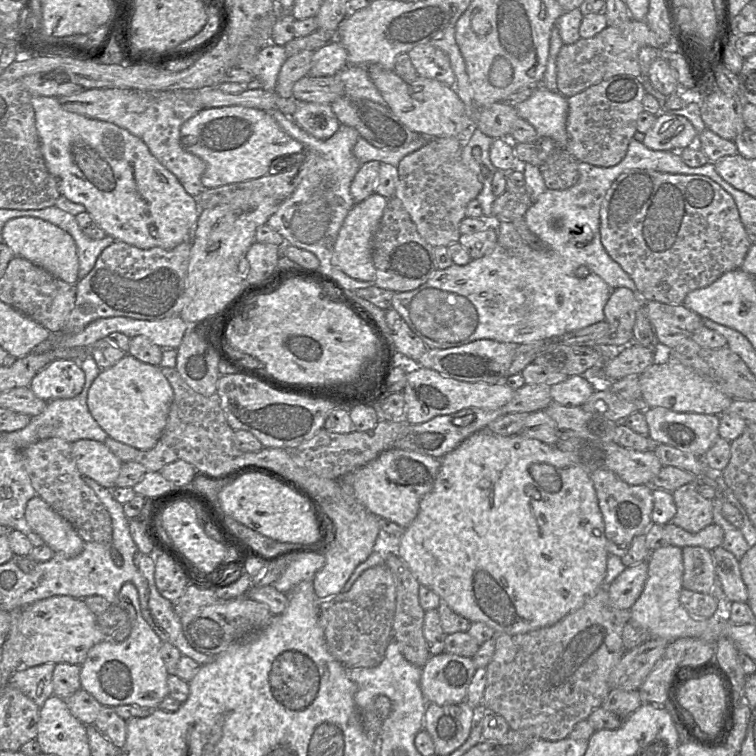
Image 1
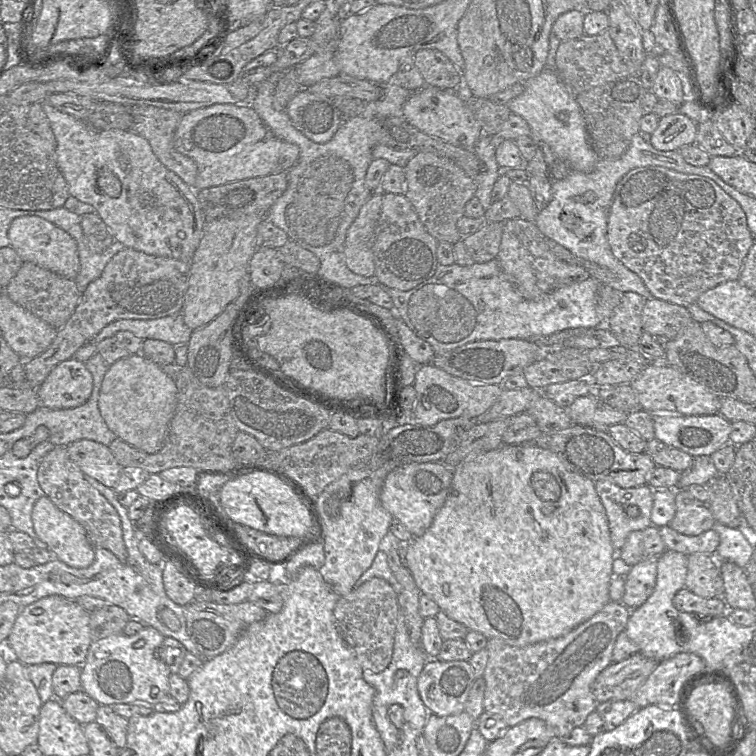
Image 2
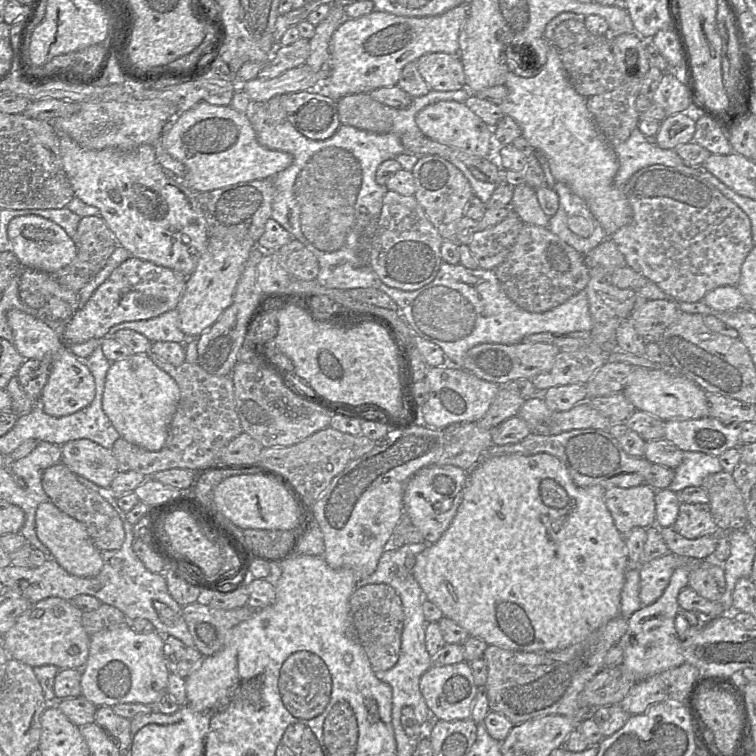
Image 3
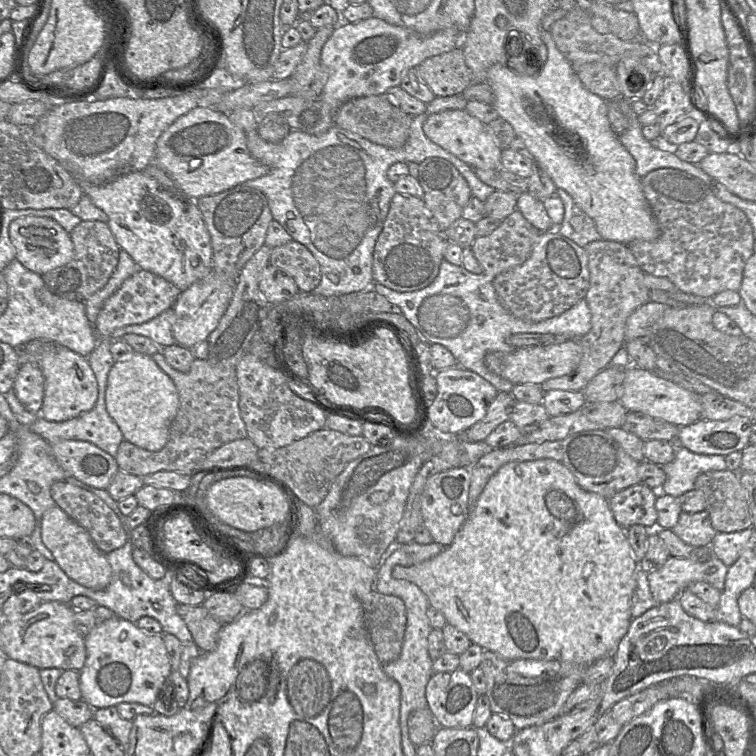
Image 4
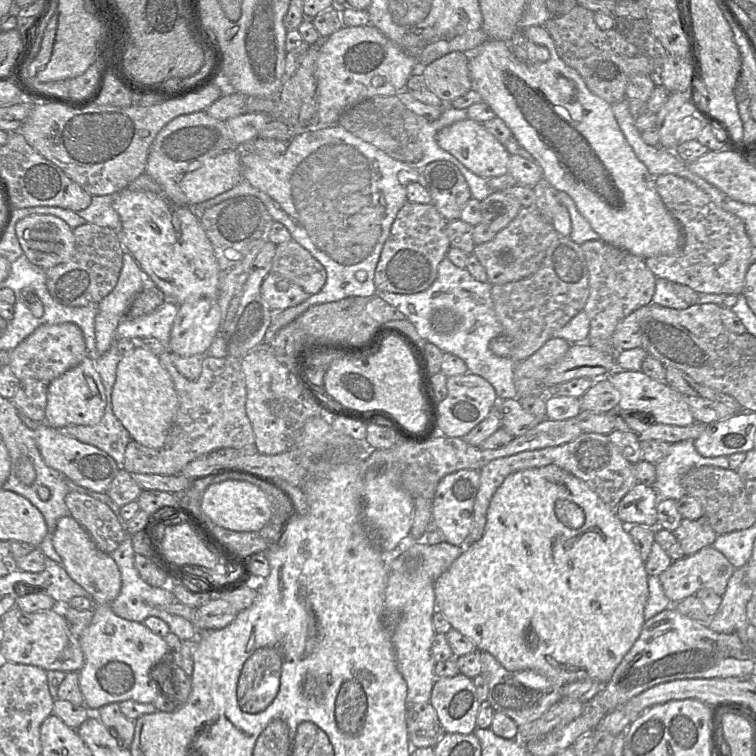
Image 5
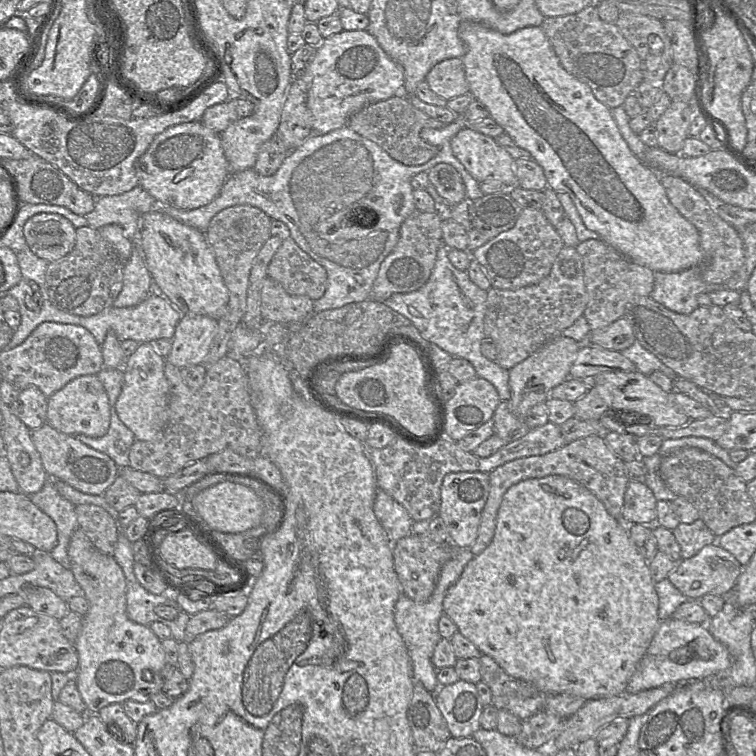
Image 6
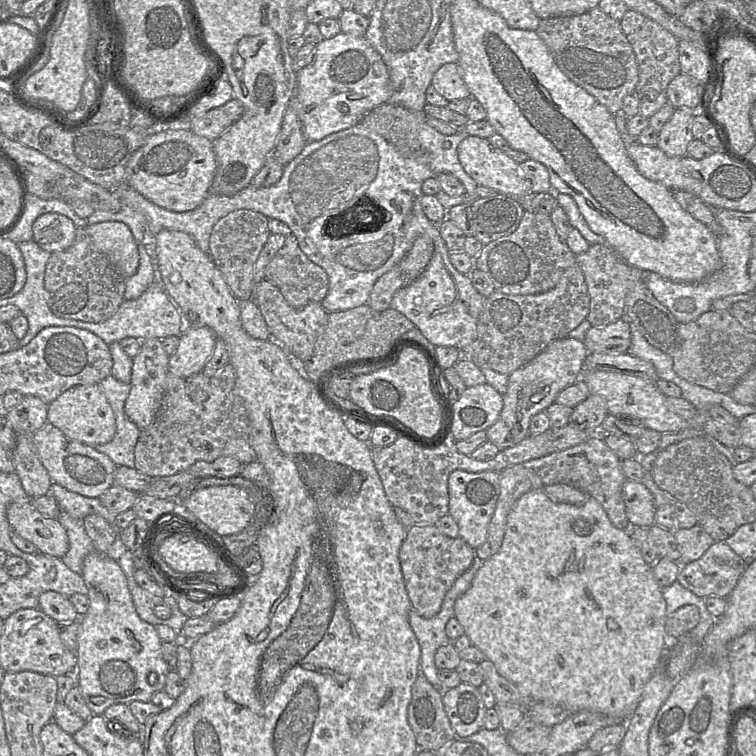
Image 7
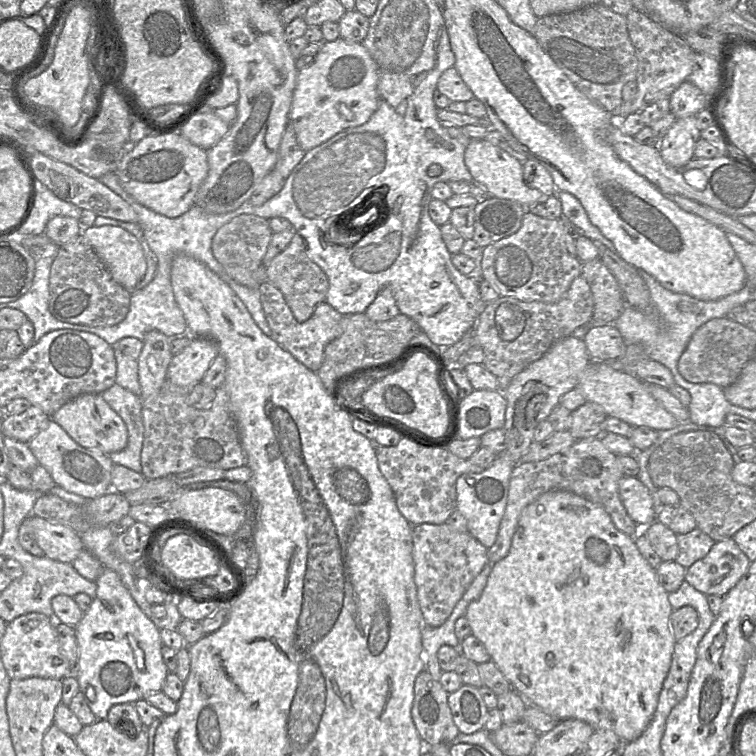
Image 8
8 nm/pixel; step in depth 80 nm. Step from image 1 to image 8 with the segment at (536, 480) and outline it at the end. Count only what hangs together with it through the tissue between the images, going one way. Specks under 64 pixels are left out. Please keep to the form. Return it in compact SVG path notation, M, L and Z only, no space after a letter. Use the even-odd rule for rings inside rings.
M552 490L524 508L508 554L493 565L483 592L478 599L469 603L464 617L468 620L472 635L484 645L491 661L528 705L538 707L558 722L578 719L588 723L594 730L611 730L623 745L639 738L652 721L663 682L671 666L676 640L669 623L673 608L668 594L659 583L655 569L639 552L634 537L619 531L602 506L569 491Z

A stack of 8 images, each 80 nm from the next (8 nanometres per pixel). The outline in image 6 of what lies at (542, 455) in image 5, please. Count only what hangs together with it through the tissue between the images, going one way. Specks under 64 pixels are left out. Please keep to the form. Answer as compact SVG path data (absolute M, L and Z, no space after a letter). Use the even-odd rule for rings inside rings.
M591 435L543 455L527 456L506 462L489 473L489 495L481 513L477 538L469 547L475 556L482 553L493 539L497 512L505 492L520 481L550 475L565 476L578 482L603 503L612 517L622 520L624 494L629 483L625 462L610 450L603 435Z

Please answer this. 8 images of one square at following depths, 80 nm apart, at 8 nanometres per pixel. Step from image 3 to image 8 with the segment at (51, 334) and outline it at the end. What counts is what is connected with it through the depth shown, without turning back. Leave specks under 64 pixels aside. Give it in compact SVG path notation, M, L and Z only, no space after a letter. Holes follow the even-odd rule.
M101 394L80 395L64 404L50 418L84 448L110 454L119 452L127 446L127 427L122 418L106 403Z

